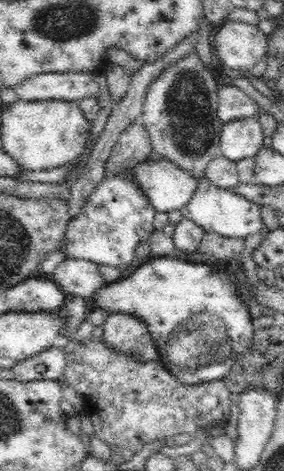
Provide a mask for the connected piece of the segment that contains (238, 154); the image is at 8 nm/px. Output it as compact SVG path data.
M259 115L223 123L220 130L221 151L232 162L255 157L263 147Z

